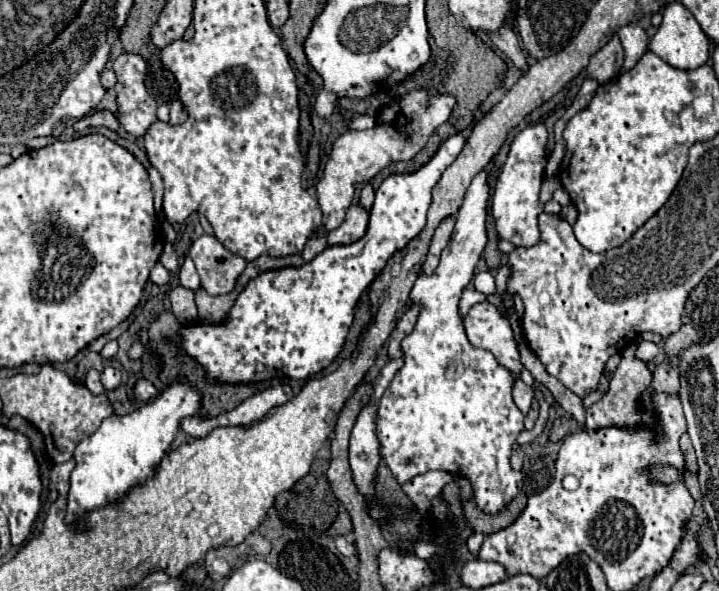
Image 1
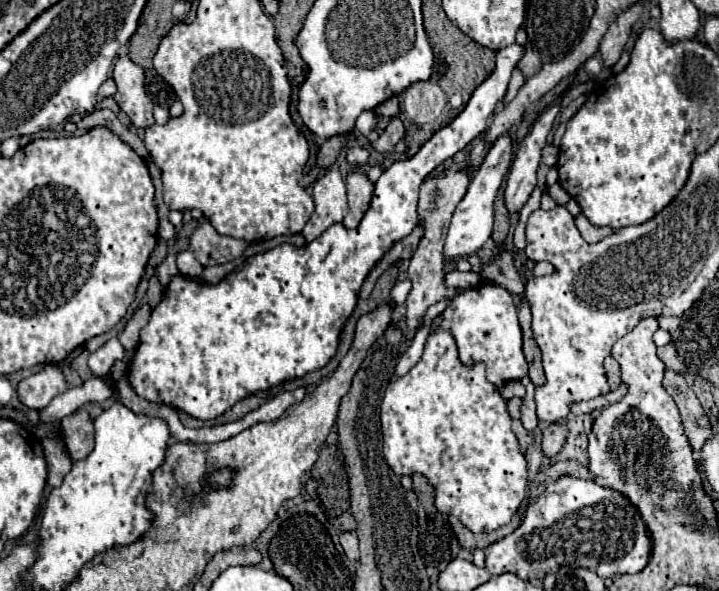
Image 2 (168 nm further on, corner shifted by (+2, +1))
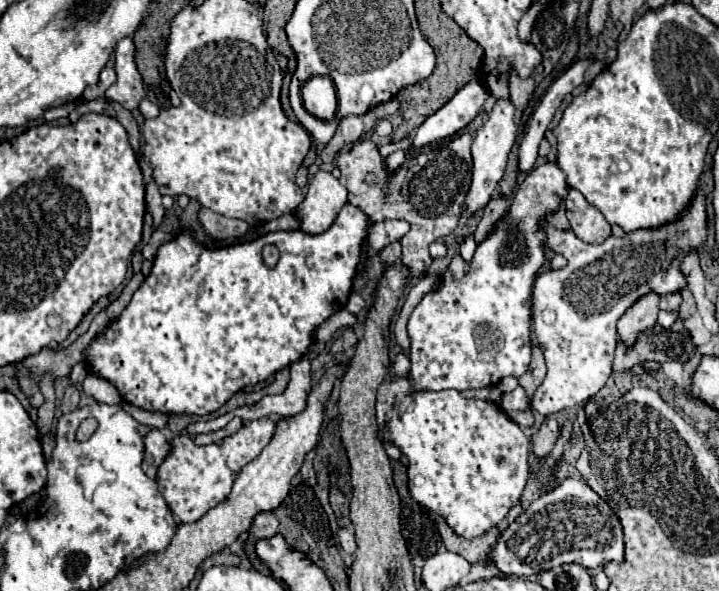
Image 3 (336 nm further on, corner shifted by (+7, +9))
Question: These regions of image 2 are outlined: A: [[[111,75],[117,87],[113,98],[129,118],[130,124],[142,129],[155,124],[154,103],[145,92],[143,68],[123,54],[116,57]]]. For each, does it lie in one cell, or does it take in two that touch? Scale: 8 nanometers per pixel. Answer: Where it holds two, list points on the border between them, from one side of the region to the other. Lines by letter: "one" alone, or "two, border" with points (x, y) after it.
A: one

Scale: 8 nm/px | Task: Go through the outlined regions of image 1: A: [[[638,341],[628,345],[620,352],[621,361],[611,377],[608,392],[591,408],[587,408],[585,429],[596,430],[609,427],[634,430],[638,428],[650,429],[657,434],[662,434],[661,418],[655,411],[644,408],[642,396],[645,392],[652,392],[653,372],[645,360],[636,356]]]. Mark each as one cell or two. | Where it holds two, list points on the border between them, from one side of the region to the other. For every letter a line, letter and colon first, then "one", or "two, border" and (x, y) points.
A: one

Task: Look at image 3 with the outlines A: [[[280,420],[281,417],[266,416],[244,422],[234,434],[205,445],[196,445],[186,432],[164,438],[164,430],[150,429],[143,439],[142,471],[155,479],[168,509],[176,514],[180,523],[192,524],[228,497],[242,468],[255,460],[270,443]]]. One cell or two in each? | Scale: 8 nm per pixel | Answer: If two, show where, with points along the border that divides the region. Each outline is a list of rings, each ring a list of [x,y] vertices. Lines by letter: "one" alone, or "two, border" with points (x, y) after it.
A: two, border (169, 438), (169, 449), (157, 467), (155, 478)

